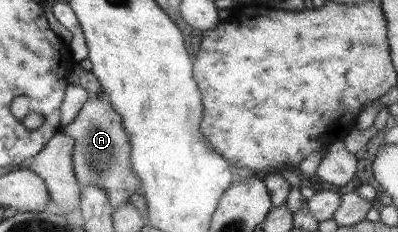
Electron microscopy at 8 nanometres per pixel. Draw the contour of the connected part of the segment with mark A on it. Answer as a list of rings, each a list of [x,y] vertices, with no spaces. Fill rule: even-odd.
[[[101,90],[99,96],[92,95],[83,103],[81,110],[69,125],[61,126],[58,131],[73,139],[71,166],[78,186],[103,188],[113,212],[121,203],[130,203],[128,197],[131,193],[138,194],[139,182],[129,162],[131,146],[128,136],[123,131],[120,117],[110,105],[108,97]]]

